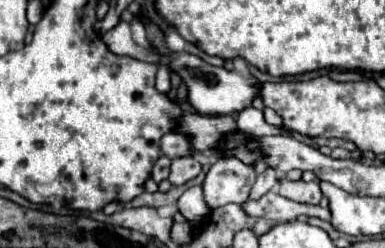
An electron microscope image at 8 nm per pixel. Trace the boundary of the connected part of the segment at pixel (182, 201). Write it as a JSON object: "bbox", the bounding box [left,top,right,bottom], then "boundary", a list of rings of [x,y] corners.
{"bbox":[178,186,212,222],"boundary":[[[190,186],[180,198],[178,198],[178,210],[180,214],[190,222],[202,222],[212,208],[204,202],[202,186]]]}

